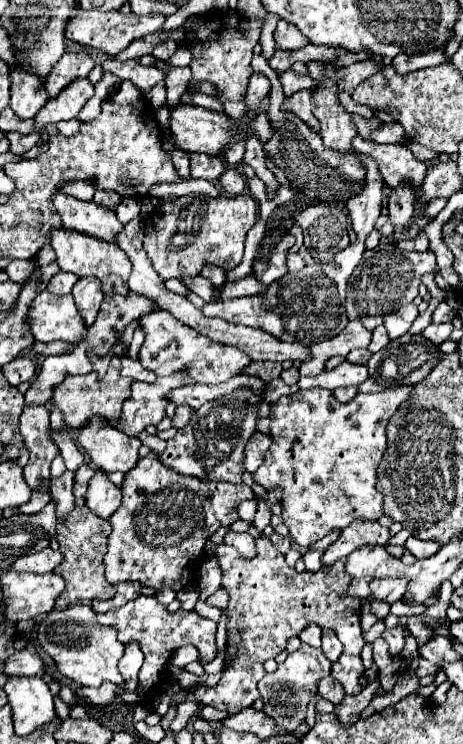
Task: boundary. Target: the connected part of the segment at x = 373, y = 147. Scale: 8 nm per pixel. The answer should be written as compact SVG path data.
M360 135L354 137L352 145L358 153L370 155L380 165L384 183L390 189L396 189L406 183L412 187L416 197L420 197L424 181L424 163L416 159L406 145L380 145L374 141L364 141Z

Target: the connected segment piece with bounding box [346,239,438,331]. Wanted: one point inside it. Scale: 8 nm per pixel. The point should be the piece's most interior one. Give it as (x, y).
(387, 278)

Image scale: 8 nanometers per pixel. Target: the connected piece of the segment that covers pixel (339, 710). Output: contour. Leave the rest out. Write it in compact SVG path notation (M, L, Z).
M376 679L376 681L370 681L357 695L345 694L340 705L336 705L336 709L334 709L334 713L340 717L340 723L342 725L356 723L360 711L374 699L378 689L380 689L380 681Z

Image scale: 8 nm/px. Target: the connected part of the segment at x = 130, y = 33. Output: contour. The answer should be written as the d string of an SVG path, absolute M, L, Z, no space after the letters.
M90 9L90 11L84 11L80 17L72 17L68 23L66 23L66 37L76 41L76 43L82 43L82 45L88 45L88 47L94 47L94 49L100 49L108 55L118 55L122 49L126 49L134 39L140 39L148 33L156 33L158 29L162 29L166 17L162 13L148 13L148 15L136 15L134 11L130 13L124 13L120 9L116 11L100 11L100 9Z

